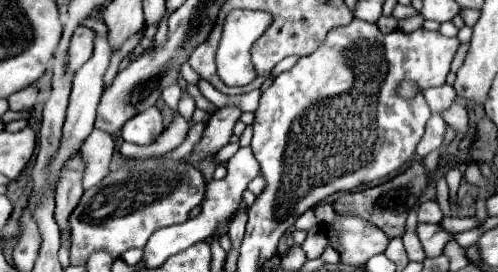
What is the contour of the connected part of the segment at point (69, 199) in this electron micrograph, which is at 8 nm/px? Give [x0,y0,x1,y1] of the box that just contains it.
[55,156,83,238]

